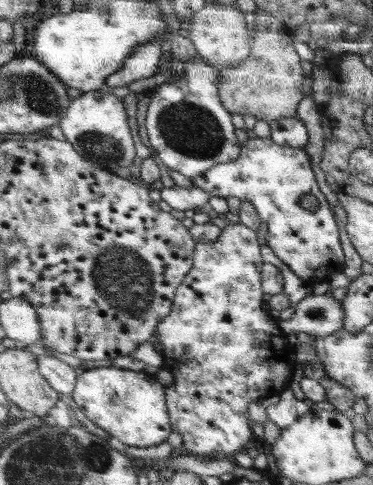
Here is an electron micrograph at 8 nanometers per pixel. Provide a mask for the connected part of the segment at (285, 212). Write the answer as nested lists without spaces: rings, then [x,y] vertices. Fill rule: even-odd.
[[[257,137],[249,138],[241,150],[236,159],[193,177],[193,183],[218,197],[238,197],[252,203],[260,221],[268,227],[267,246],[304,283],[312,286],[315,282],[328,281],[336,272],[342,272],[344,253],[340,247],[340,231],[330,205],[318,189],[310,157],[304,147],[282,147],[270,138]],[[308,194],[318,200],[314,211],[299,204],[300,199]]]

